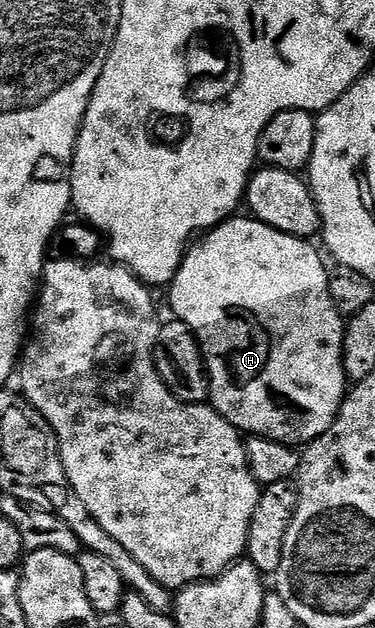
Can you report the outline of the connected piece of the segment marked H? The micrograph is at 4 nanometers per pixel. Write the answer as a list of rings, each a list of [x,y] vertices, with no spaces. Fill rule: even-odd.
[[[229,218],[222,224],[216,225],[203,237],[201,244],[193,243],[184,254],[184,261],[180,264],[178,274],[172,279],[167,289],[168,300],[172,303],[171,315],[181,320],[196,336],[200,348],[204,352],[204,363],[208,365],[208,390],[210,393],[211,407],[226,422],[235,426],[237,432],[248,436],[261,436],[267,440],[277,440],[283,444],[293,446],[307,446],[313,440],[317,440],[336,420],[340,412],[340,406],[344,403],[346,389],[350,381],[344,374],[344,329],[345,317],[334,306],[330,298],[330,282],[328,281],[329,265],[324,265],[325,257],[321,249],[312,245],[311,239],[294,234],[286,234],[269,224],[263,224],[261,220],[247,218],[248,220],[236,220]]]

